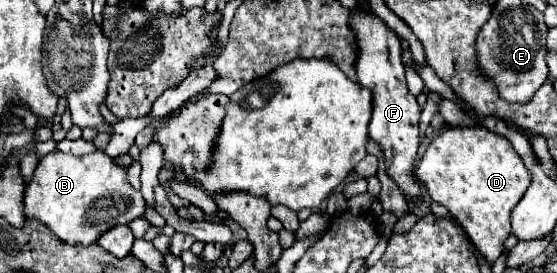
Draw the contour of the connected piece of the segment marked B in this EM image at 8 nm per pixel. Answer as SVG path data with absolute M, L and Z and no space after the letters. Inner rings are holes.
M102 150L84 156L72 156L64 152L46 154L38 160L32 180L24 190L24 216L42 222L56 238L60 238L60 242L68 242L70 246L94 244L106 230L118 224L130 224L132 220L144 216L144 206L146 204L142 194L126 182L126 170L112 164L112 158L106 156Z

